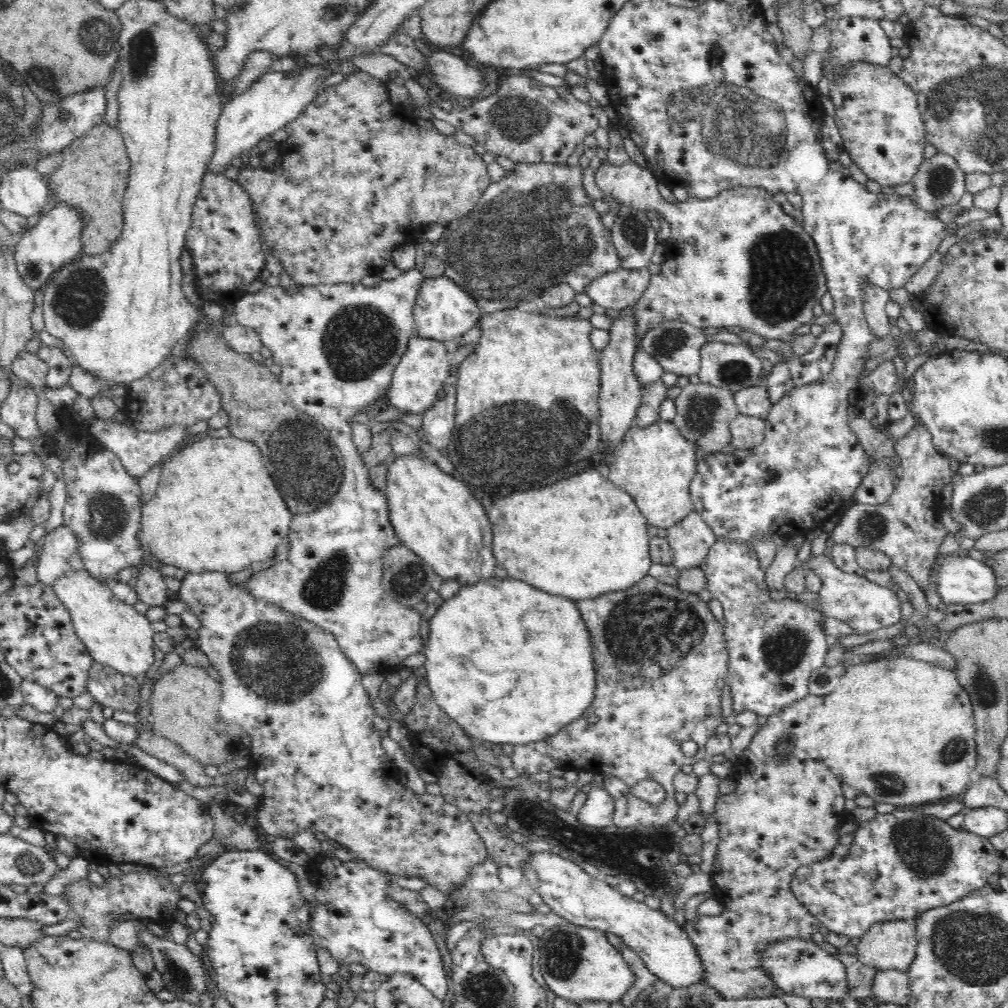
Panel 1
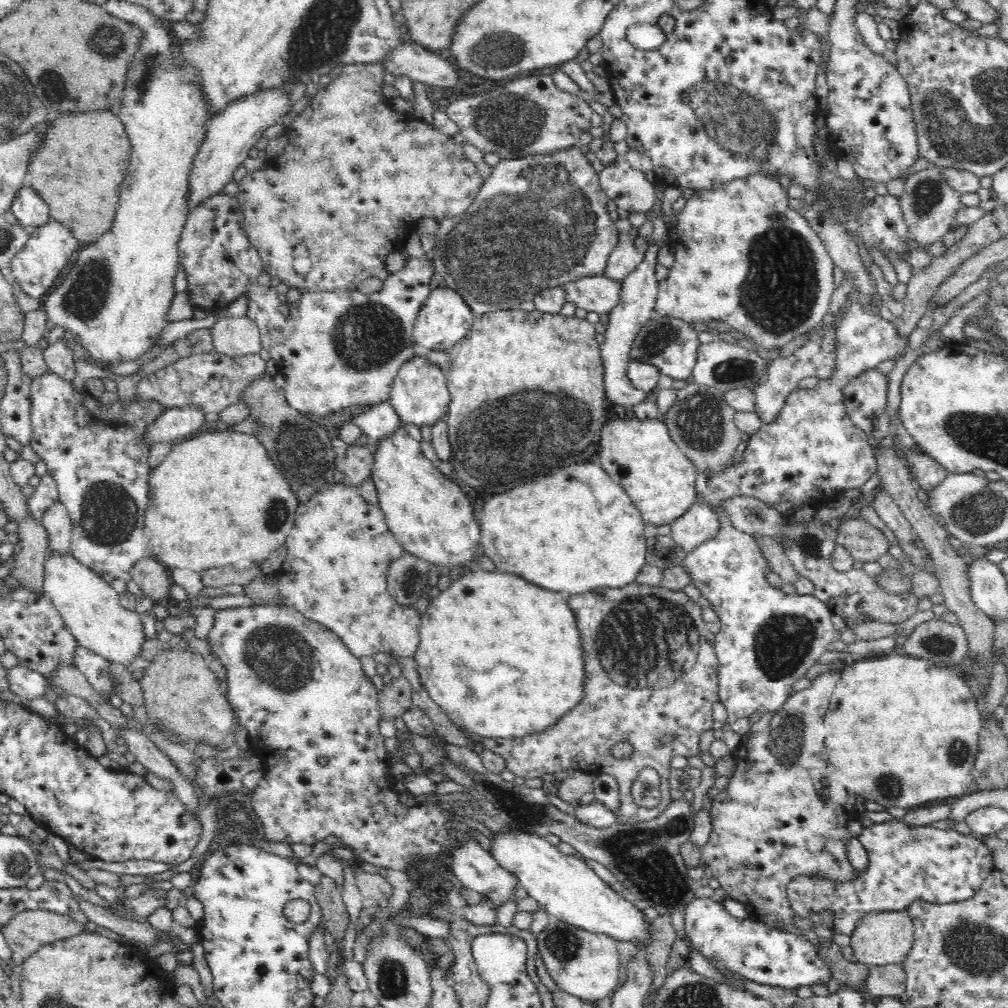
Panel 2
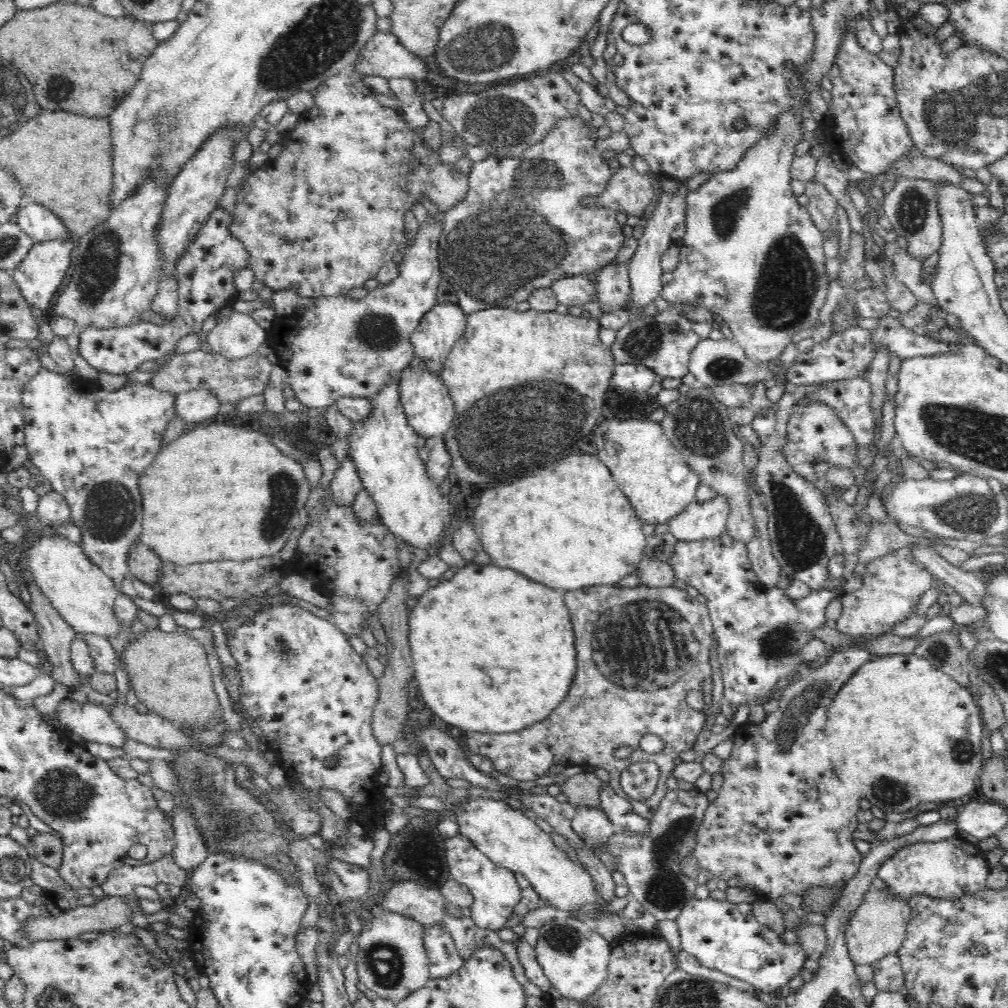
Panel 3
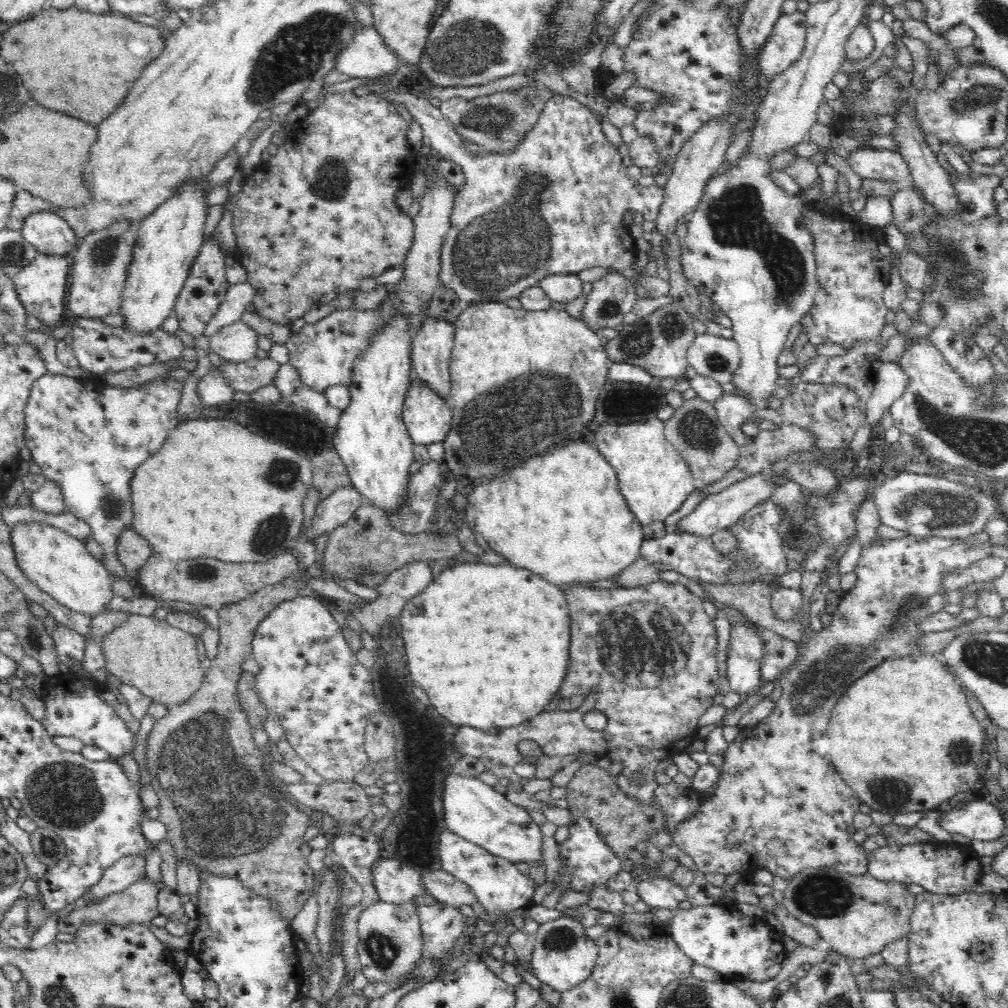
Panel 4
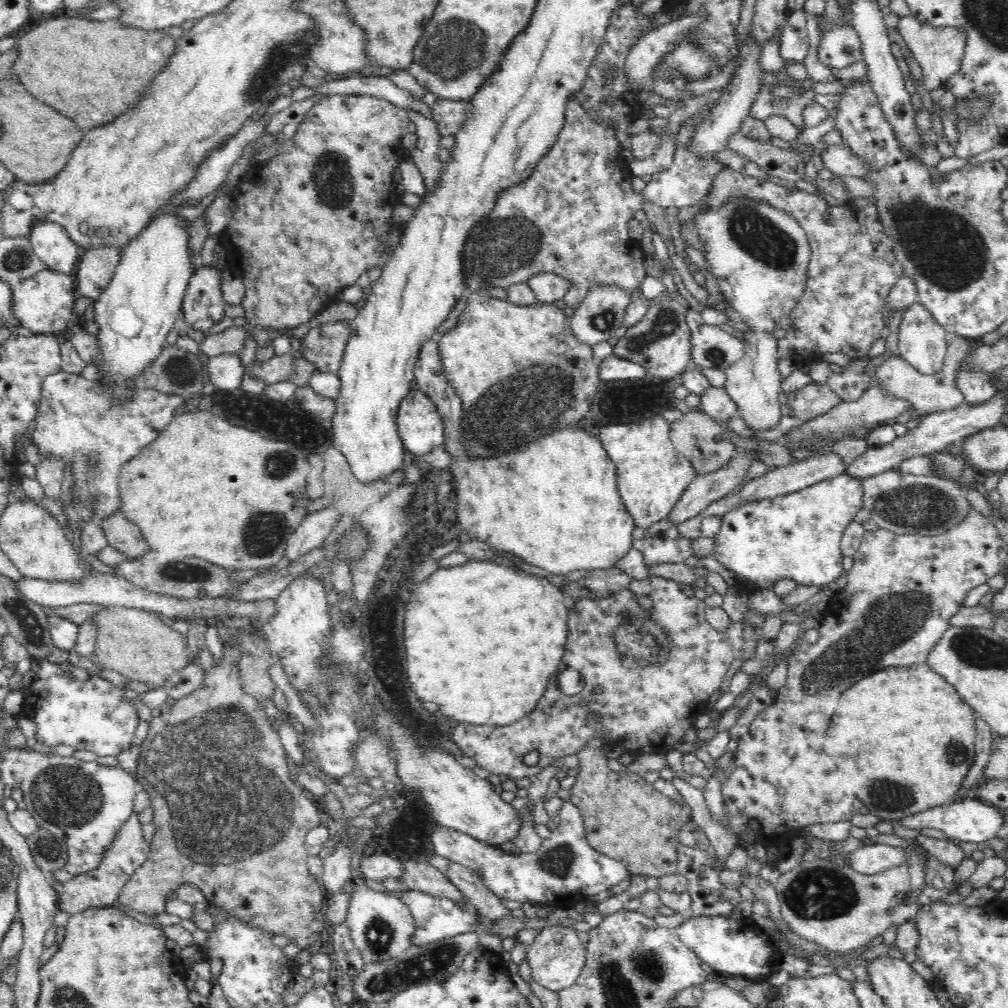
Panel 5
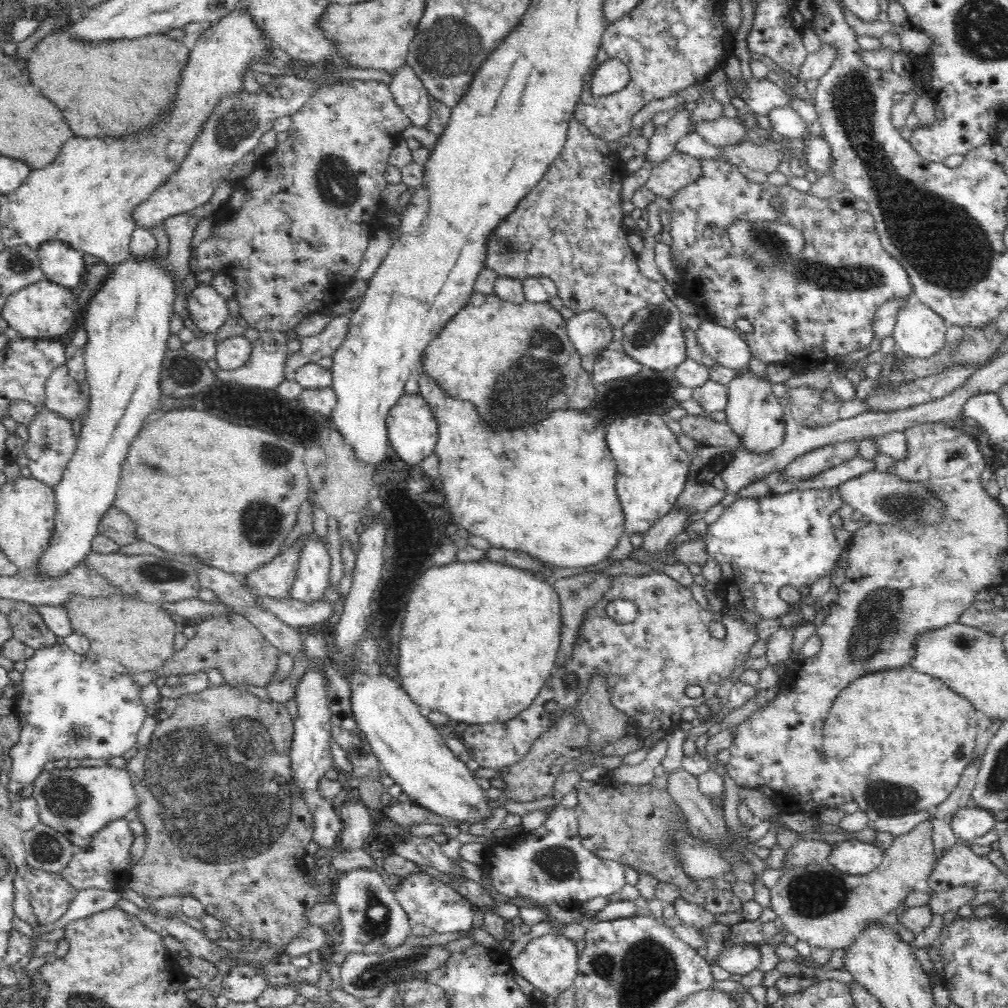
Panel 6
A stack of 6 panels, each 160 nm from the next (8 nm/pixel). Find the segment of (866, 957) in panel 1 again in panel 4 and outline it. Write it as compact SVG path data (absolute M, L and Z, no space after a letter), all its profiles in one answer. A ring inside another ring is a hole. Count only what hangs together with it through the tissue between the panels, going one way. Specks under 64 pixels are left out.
M827 867L799 870L798 874L789 878L788 881L782 900L788 913L802 925L814 929L815 934L821 940L830 944L829 950L838 952L840 955L852 959L864 959L882 951L889 942L907 936L910 932L910 920L914 913L914 906L916 906L916 895L910 892L907 882L883 881L872 878L868 874L838 872Z

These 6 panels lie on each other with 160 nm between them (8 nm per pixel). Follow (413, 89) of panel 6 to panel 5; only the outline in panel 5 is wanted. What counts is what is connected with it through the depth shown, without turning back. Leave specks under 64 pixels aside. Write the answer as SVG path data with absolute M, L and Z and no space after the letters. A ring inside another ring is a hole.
M416 109L406 111L409 119L416 126L417 141L415 147L411 150L411 160L418 165L422 175L424 175L427 193L434 188L443 167L443 162L438 157L438 151L441 148L439 145L441 134L436 121L430 115Z

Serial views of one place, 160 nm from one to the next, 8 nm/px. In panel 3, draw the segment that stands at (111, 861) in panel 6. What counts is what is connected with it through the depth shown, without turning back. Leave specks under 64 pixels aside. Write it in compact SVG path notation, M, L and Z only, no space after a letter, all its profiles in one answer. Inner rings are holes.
M166 854L155 862L114 868L101 884L101 888L107 896L130 898L135 894L136 886L154 888L159 883L166 883L182 887L186 877L186 871L176 865L173 854Z

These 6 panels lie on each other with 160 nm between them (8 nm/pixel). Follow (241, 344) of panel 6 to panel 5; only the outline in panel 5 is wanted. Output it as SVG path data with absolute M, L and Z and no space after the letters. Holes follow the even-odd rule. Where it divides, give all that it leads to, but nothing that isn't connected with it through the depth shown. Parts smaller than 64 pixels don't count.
M224 353L214 356L206 365L214 388L227 392L239 388L246 372L245 366L240 353Z

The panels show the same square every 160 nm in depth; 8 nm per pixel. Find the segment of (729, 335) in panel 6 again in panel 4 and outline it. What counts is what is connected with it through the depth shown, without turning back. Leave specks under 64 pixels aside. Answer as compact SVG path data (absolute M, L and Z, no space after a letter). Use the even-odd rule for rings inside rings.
M704 332L689 346L687 362L701 376L714 378L720 384L730 383L741 364L739 345L733 338Z

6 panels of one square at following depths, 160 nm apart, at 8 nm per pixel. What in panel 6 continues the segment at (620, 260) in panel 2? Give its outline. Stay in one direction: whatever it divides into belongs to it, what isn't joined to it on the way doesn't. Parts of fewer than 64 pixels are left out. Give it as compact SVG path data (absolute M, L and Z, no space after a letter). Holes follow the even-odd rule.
M594 311L575 314L567 320L567 336L581 357L602 352L614 340L613 329L606 317Z

